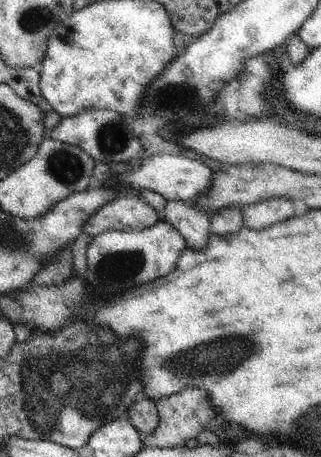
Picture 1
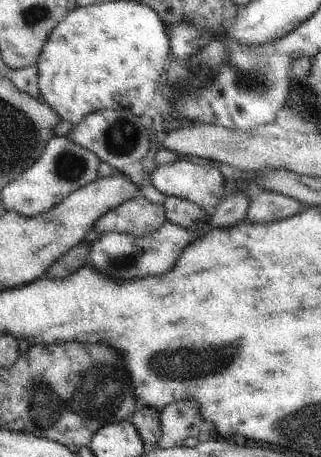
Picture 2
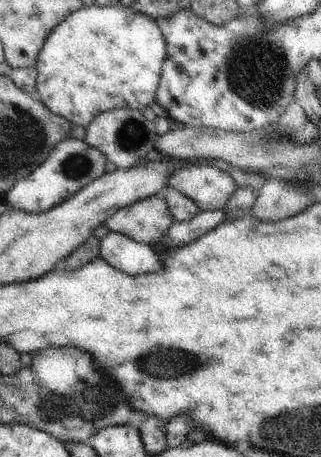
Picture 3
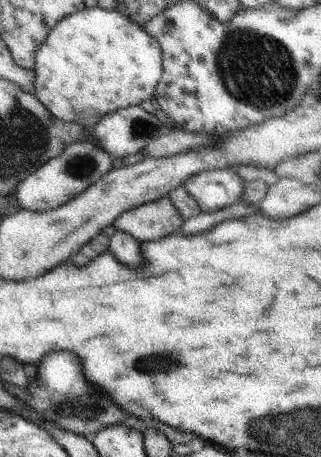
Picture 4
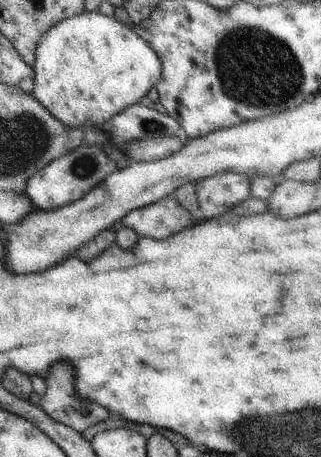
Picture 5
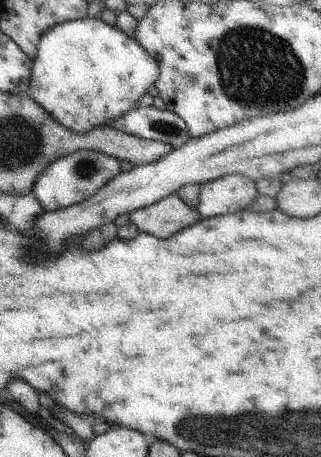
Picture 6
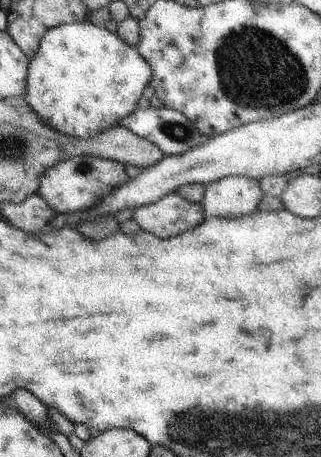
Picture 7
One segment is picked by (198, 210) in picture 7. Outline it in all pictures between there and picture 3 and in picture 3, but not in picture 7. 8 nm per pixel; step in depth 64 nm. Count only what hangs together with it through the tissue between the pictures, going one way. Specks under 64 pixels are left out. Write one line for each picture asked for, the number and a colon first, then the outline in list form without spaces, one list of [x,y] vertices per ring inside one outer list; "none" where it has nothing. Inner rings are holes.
3: [[[155,196],[117,210],[103,222],[103,228],[125,234],[141,244],[157,244],[173,222],[167,200],[163,196]]]
4: [[[159,198],[155,202],[143,204],[139,208],[123,212],[119,218],[113,220],[113,228],[117,232],[125,232],[133,236],[139,244],[151,240],[163,240],[177,232],[185,220],[181,218],[179,210],[169,202],[169,198]]]
5: [[[171,194],[151,206],[129,212],[119,222],[123,228],[137,232],[137,236],[159,240],[187,228],[193,220],[195,218],[183,206],[179,206],[177,198]]]
6: [[[171,194],[147,208],[129,214],[129,224],[133,224],[139,232],[157,238],[169,238],[197,220],[201,220],[197,208],[189,208],[177,194]]]

